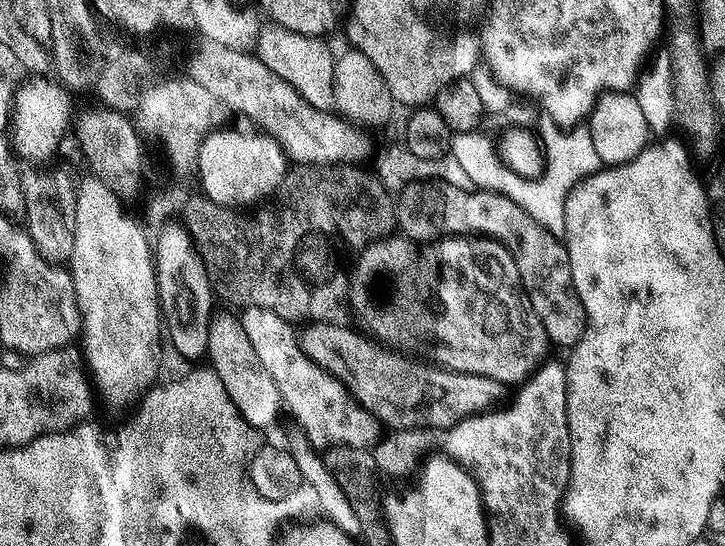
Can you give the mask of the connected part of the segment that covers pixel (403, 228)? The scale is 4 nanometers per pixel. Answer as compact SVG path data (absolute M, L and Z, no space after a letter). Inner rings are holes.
M413 182L395 197L394 203L399 231L413 242L439 240L442 234L500 241L514 258L514 266L518 266L528 306L544 327L545 337L565 350L576 347L586 321L570 274L568 249L553 233L538 226L522 206L497 192L445 186L440 182Z

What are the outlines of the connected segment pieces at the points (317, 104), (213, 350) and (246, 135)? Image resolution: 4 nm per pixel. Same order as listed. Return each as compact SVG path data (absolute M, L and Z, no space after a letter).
M267 23L257 31L254 54L267 69L286 81L314 109L331 111L336 102L334 58L319 39L290 32L276 23Z
M213 315L212 325L208 331L208 351L206 353L206 360L212 371L218 374L218 382L222 382L222 386L226 386L226 394L230 394L230 402L234 402L237 414L239 414L240 419L244 421L249 429L268 428L275 422L276 415L282 412L280 395L270 378L270 374L266 374L264 372L264 367L258 362L257 356L254 354L254 348L249 345L246 332L241 329L240 321L235 315Z
M218 128L209 131L200 144L195 166L195 171L200 172L199 191L219 208L244 210L247 204L267 201L290 171L290 161L280 143L259 130L239 132L236 128Z

